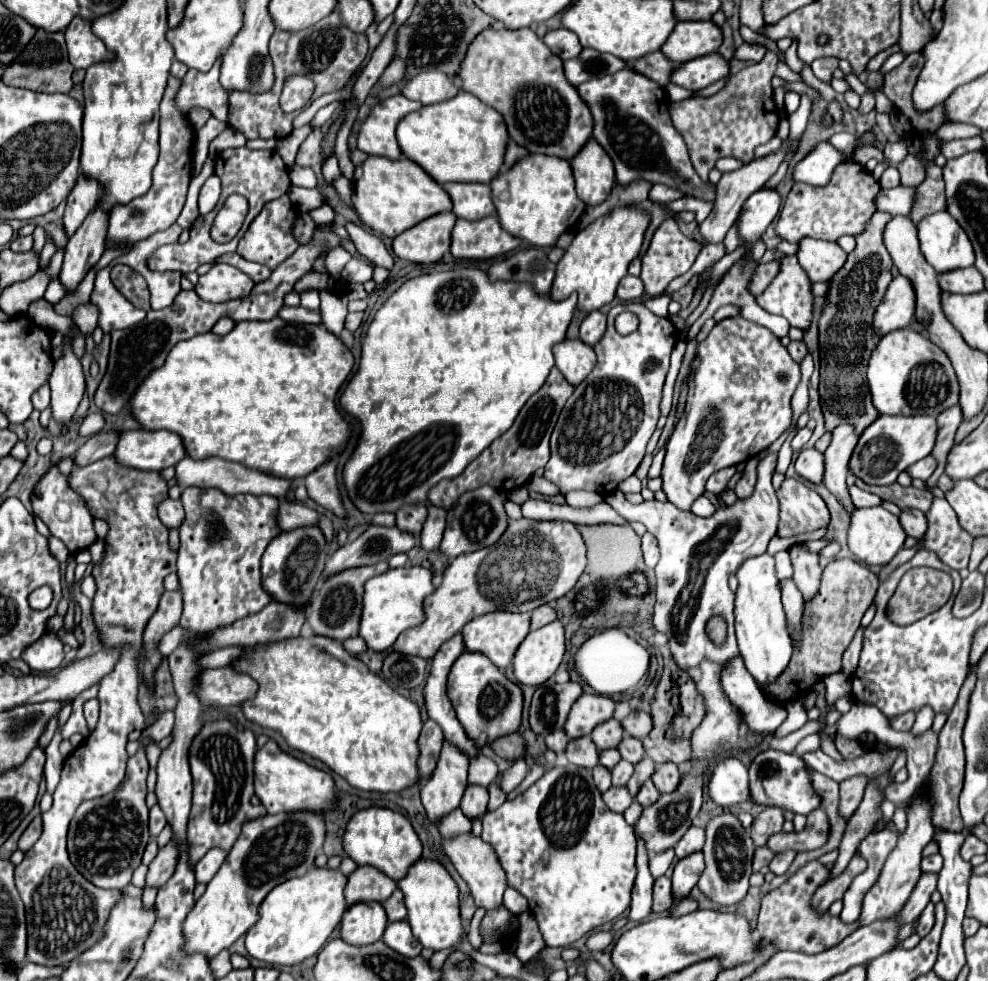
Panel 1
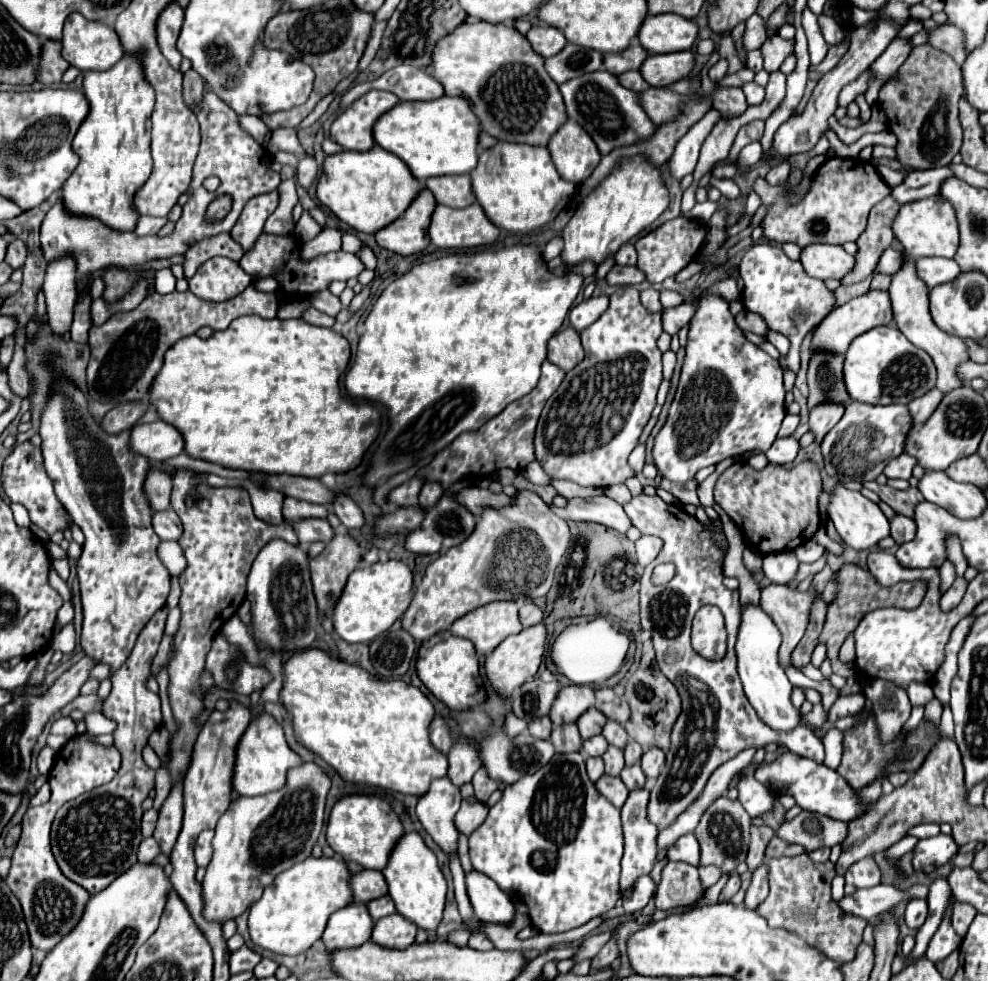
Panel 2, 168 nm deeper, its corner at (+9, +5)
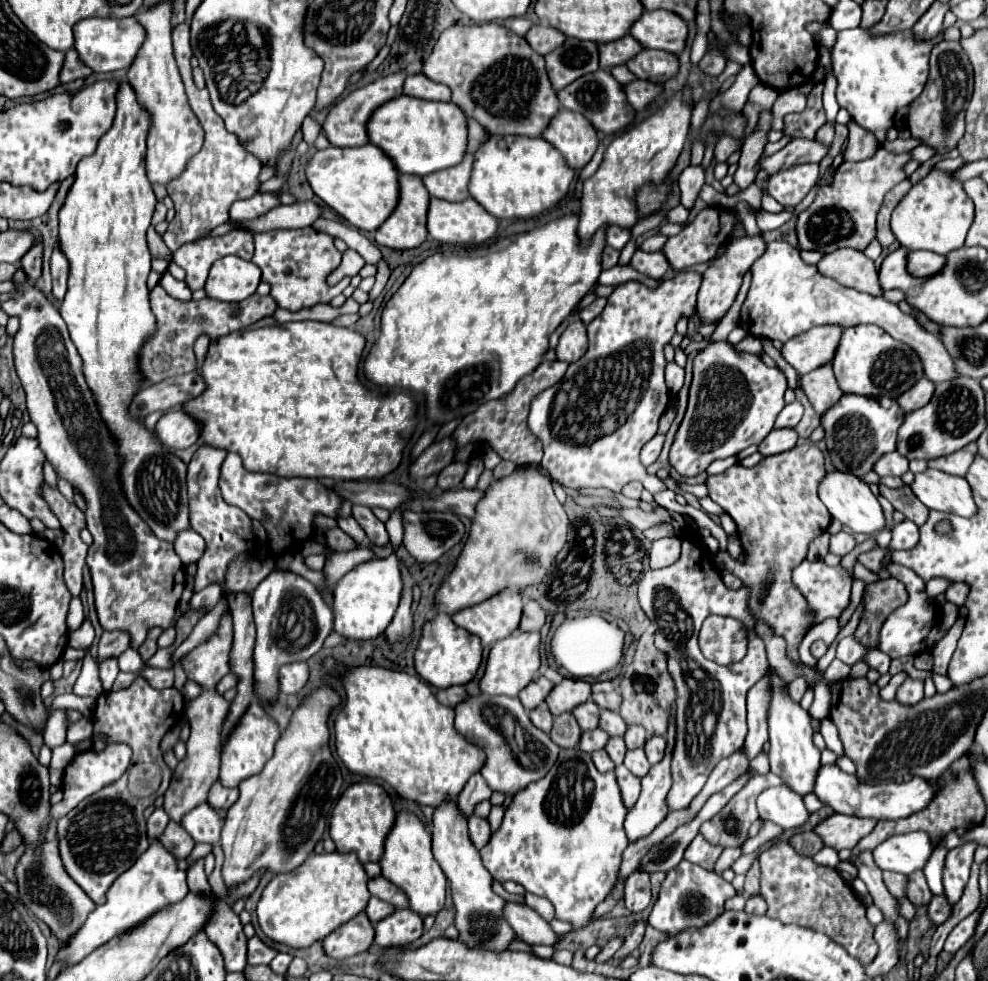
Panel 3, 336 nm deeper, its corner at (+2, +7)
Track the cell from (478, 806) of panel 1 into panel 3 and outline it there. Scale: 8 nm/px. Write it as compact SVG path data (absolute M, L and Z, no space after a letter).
M469 817L469 837L473 841L473 845L477 849L481 849L489 837L491 837L491 829L489 829L489 821L487 819L481 819L481 817Z

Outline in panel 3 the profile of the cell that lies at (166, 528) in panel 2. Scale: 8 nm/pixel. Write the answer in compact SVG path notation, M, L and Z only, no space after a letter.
M187 529L185 533L179 533L175 541L175 553L181 557L183 567L187 567L201 559L201 555L205 553L205 541L199 533L193 533L193 529Z

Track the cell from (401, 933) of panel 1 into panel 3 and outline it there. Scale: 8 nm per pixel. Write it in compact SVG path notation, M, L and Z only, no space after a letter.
M399 909L375 925L375 945L381 949L403 947L419 939L423 933L423 917L411 909Z

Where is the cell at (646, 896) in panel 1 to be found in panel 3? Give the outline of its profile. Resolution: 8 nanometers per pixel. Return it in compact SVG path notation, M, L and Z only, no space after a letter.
M673 711L669 715L667 729L667 751L663 761L655 763L649 773L641 779L641 797L633 809L629 809L625 819L625 833L629 841L641 839L649 835L669 813L667 809L667 793L671 789L671 755L675 747L675 717Z

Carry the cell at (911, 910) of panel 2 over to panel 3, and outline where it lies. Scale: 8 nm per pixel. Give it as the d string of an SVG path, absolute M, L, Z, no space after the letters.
M935 895L933 897L933 901L929 903L929 907L927 907L927 913L929 913L929 919L935 923L935 925L941 925L941 923L945 923L949 917L951 917L951 913L953 913L953 905L947 901L947 897L943 897L943 895Z

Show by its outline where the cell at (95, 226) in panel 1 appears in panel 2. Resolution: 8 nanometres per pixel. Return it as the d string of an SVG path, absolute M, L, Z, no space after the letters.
M72 255L58 257L48 263L44 277L44 295L48 305L48 325L54 335L70 331L76 305L76 261Z

